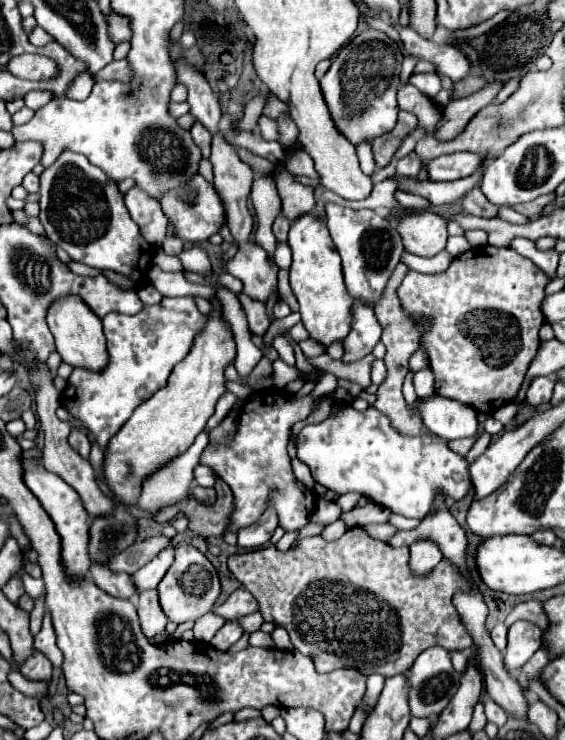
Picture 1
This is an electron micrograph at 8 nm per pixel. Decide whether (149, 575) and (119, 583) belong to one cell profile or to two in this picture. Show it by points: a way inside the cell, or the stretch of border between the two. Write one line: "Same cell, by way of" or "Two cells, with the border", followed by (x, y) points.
Two cells, with the border (131, 575), (131, 579), (133, 580), (133, 583), (136, 585), (138, 594)

